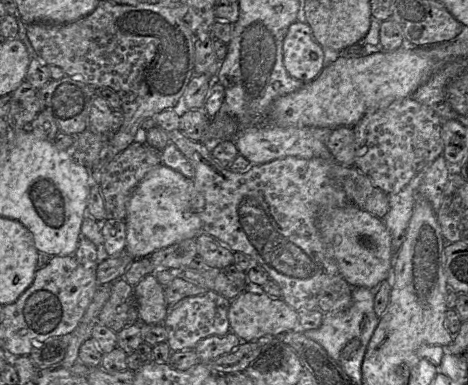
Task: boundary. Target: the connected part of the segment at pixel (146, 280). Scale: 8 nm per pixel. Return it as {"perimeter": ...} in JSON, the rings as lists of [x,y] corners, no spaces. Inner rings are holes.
{"perimeter":[[[154,274],[145,276],[134,286],[139,321],[144,324],[163,323],[170,308],[165,298],[165,287]]]}

